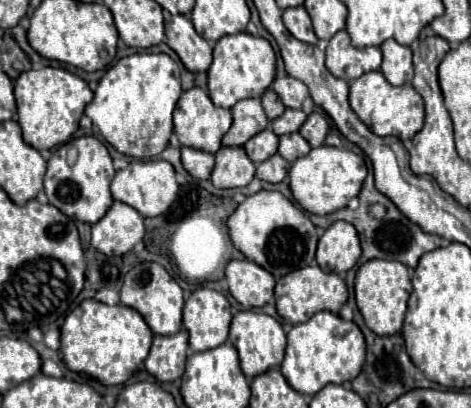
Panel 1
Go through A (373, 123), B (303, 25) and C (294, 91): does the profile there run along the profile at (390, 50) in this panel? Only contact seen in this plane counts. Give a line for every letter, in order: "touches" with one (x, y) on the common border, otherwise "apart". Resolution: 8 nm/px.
A: touches (390, 82)
B: apart
C: apart

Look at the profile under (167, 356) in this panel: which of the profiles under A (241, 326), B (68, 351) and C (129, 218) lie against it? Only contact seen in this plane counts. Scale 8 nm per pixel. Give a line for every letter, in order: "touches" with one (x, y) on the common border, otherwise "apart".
A: apart
B: touches (149, 349)
C: apart

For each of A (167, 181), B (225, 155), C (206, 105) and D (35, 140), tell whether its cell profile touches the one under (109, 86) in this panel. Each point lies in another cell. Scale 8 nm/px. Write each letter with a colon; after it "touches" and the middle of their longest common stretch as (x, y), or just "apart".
A: touches (144, 159)
B: apart
C: touches (173, 111)
D: touches (88, 102)

